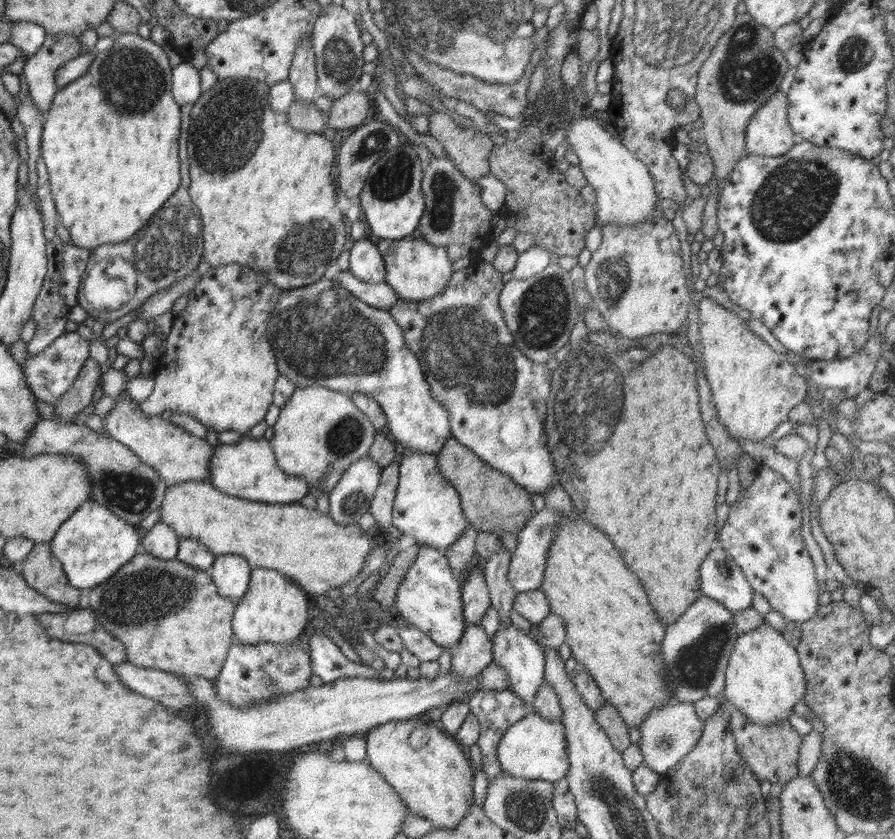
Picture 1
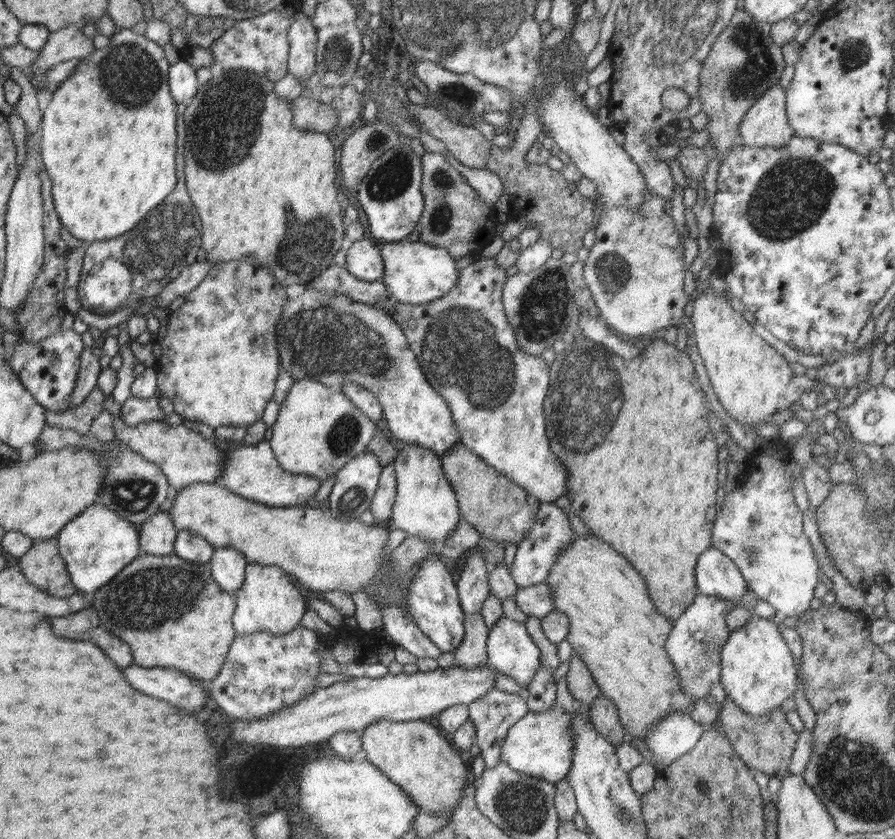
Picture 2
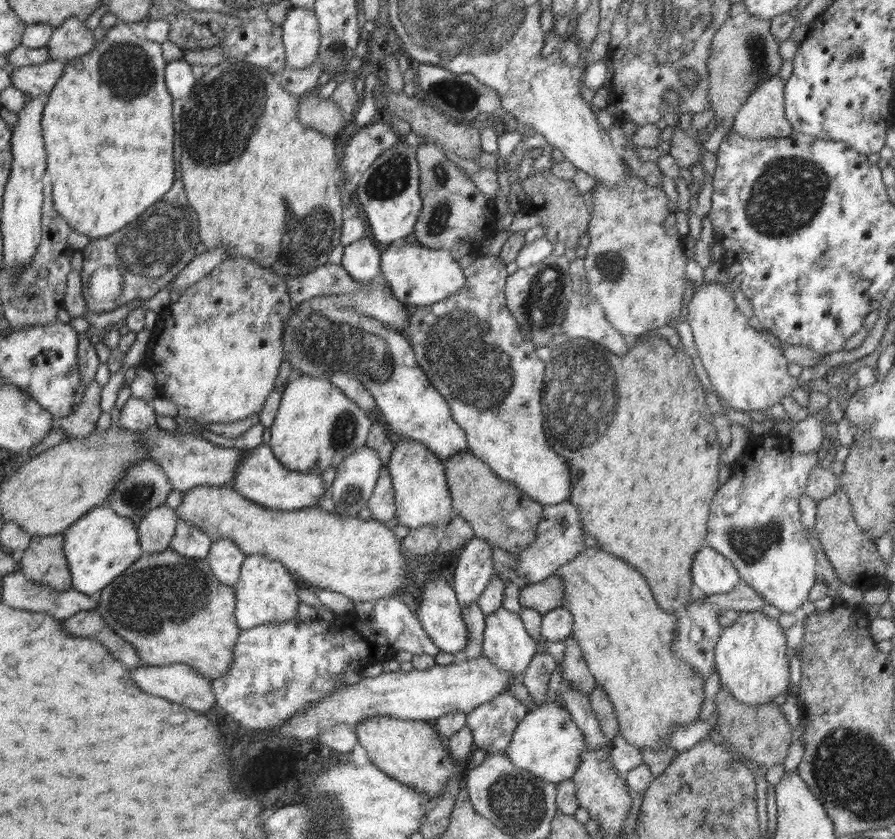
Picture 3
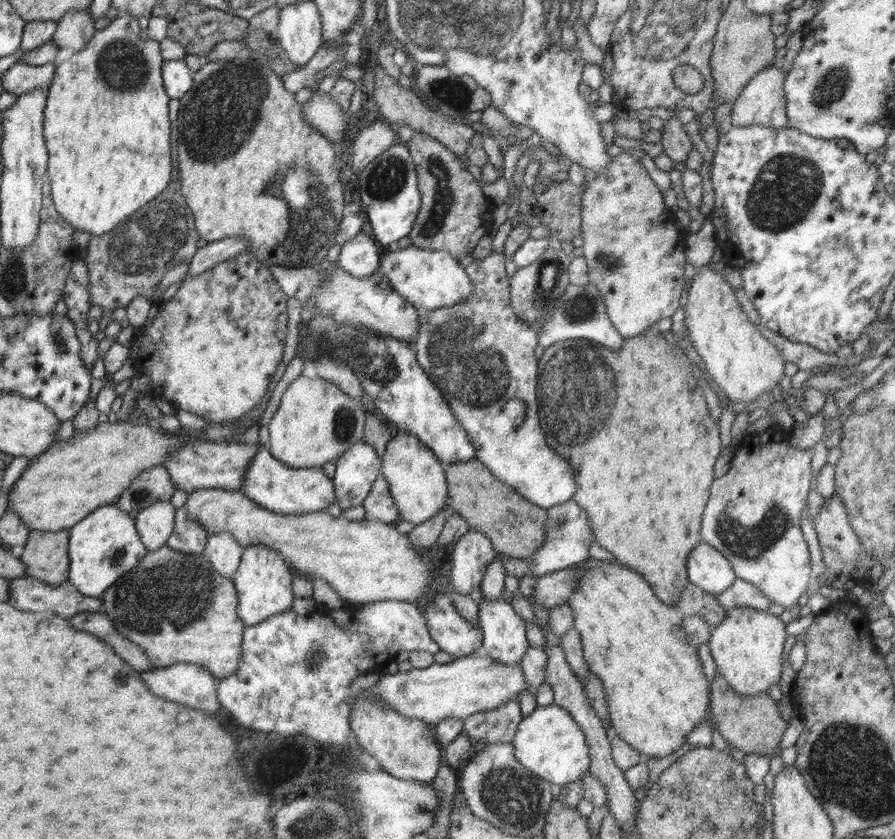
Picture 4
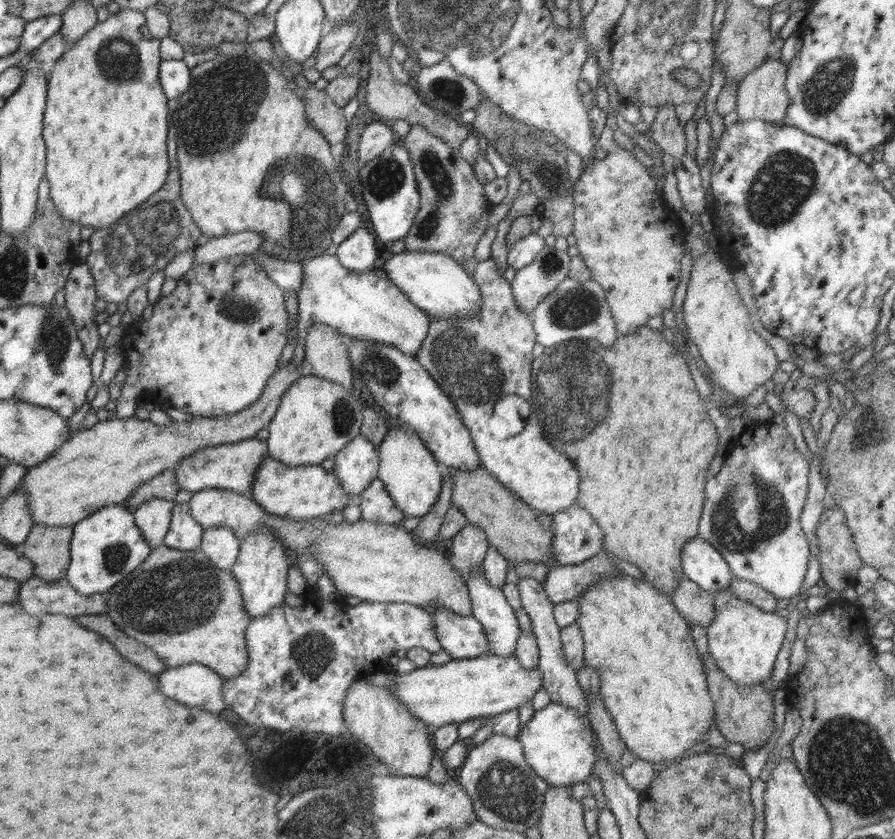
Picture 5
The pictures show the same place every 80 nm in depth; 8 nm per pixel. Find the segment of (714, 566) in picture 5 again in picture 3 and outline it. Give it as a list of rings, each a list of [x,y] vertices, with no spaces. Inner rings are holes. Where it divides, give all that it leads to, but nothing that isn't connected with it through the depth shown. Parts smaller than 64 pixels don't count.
[[[711,546],[695,554],[691,568],[693,584],[705,595],[728,594],[742,582],[736,567]]]

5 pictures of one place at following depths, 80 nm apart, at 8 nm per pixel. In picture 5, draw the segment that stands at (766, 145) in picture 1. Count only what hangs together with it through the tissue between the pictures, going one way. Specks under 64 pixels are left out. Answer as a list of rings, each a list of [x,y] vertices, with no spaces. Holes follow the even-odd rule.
[[[768,57],[751,73],[748,73],[738,84],[736,109],[738,121],[748,122],[761,120],[773,125],[781,125],[786,118],[788,109],[788,94],[785,89],[787,66],[781,60]]]

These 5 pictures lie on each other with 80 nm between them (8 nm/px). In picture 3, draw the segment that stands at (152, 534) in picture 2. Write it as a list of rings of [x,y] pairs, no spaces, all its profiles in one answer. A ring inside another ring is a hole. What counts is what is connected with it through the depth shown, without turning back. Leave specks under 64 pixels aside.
[[[166,504],[150,510],[138,524],[142,550],[146,553],[157,553],[168,549],[176,524],[176,512]]]

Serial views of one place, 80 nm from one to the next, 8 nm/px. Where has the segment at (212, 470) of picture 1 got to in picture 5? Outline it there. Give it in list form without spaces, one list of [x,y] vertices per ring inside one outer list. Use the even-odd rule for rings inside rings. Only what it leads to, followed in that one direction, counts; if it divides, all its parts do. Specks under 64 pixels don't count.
[[[266,454],[252,480],[251,498],[266,513],[302,520],[329,518],[333,512],[342,511],[353,503],[334,474],[327,473],[320,465],[290,467]]]

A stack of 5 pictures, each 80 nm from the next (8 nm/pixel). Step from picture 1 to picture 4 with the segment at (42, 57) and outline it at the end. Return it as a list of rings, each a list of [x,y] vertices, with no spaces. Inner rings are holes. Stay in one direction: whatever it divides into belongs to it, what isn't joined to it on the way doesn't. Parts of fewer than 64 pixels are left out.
[[[66,12],[56,24],[56,31],[52,42],[61,50],[71,48],[81,51],[86,44],[92,40],[96,30],[95,22],[92,22],[91,13],[88,12]]]

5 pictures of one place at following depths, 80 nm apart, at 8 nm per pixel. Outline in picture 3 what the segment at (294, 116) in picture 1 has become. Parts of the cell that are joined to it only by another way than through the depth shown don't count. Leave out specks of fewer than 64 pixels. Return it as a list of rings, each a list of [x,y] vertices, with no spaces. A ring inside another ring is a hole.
[[[330,98],[300,103],[298,118],[303,125],[316,127],[330,139],[334,139],[346,123],[341,110]]]

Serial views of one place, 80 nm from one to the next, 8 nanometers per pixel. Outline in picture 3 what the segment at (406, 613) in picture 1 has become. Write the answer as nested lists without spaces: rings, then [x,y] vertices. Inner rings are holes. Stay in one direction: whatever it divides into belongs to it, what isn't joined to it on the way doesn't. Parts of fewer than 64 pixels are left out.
[[[431,576],[422,589],[422,596],[417,600],[419,607],[416,611],[422,628],[432,639],[432,642],[442,651],[459,656],[468,643],[467,626],[462,618],[462,607],[457,599],[455,590],[444,579]]]

